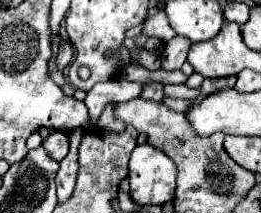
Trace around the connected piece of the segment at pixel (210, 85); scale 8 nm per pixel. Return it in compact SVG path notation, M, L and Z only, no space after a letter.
M220 77L220 79L204 79L200 91L202 91L202 97L214 93L214 91L220 91L220 89L226 89L226 87L232 87L236 83L236 77Z

